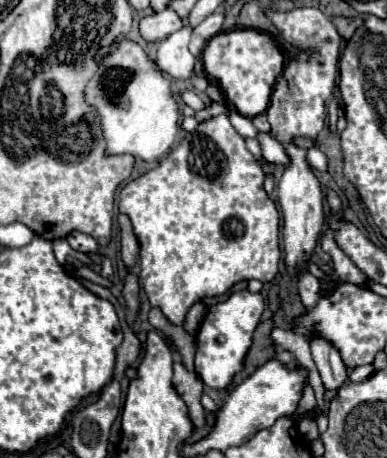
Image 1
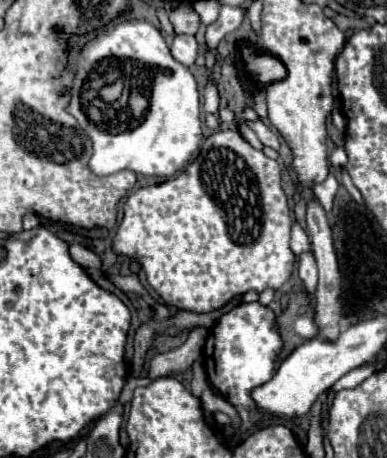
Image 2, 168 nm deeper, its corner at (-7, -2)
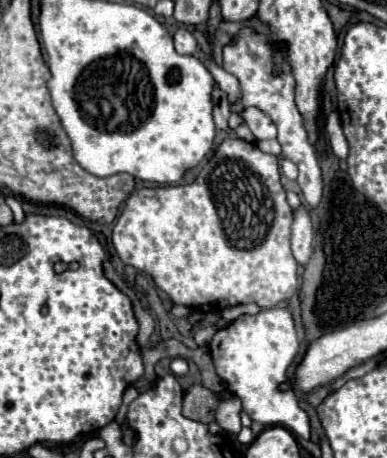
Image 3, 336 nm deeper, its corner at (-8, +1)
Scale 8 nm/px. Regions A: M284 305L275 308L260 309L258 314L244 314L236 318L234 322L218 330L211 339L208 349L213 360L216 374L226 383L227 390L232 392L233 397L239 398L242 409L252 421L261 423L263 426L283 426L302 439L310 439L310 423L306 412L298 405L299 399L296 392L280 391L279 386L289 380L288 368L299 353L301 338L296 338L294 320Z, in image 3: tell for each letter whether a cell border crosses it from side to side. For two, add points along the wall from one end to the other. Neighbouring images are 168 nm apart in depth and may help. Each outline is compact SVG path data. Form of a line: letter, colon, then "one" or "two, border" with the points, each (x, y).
A: one

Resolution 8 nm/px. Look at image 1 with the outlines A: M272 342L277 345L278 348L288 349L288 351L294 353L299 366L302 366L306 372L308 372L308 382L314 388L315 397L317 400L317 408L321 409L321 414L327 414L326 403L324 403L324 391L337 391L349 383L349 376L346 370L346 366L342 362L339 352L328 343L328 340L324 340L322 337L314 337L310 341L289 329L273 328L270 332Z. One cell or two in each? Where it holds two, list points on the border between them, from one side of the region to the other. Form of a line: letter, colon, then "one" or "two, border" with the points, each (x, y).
A: two, border (310, 341), (311, 359), (317, 368), (317, 373), (325, 390)

